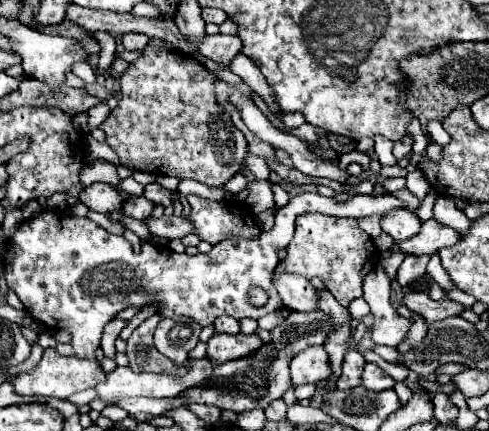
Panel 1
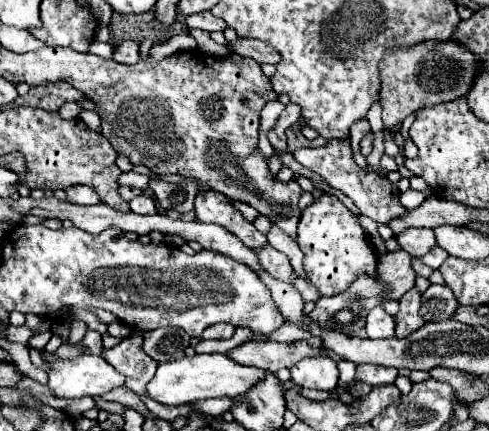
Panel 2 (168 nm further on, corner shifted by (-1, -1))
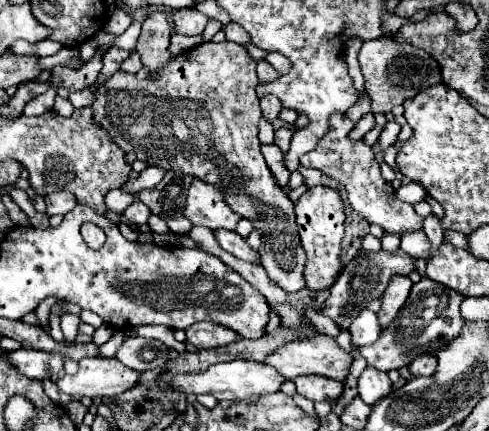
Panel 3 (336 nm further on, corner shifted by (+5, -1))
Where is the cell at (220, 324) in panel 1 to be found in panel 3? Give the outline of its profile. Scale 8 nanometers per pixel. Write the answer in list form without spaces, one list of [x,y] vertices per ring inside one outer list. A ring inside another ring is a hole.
[[[200,321],[186,329],[186,341],[190,341],[198,349],[224,347],[236,339],[238,339],[238,333],[218,323],[212,323],[212,321]]]

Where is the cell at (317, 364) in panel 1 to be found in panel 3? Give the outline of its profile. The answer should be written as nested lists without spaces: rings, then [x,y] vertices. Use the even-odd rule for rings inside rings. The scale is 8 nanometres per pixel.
[[[304,375],[304,377],[296,377],[292,379],[296,385],[298,395],[310,399],[310,401],[334,401],[340,397],[340,393],[344,391],[344,385],[332,379],[324,379],[324,377],[316,377],[316,375]]]

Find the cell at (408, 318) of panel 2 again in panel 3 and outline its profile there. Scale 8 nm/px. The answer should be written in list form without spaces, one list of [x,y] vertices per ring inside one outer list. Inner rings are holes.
[[[394,275],[392,281],[388,283],[384,295],[382,295],[382,307],[380,311],[376,313],[378,317],[378,323],[384,327],[388,325],[388,321],[394,321],[396,313],[400,311],[400,307],[404,305],[408,293],[410,293],[410,287],[412,287],[412,281],[404,275]]]

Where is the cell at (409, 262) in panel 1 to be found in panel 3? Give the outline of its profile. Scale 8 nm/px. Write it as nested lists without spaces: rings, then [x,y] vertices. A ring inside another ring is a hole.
[[[434,213],[424,217],[424,233],[428,235],[428,239],[432,243],[432,253],[434,253],[438,249],[438,245],[444,243],[444,229],[440,225],[440,219]]]

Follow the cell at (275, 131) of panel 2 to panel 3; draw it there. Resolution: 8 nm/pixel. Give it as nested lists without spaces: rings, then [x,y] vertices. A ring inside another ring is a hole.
[[[271,94],[260,99],[260,107],[263,117],[269,122],[278,118],[278,115],[283,108],[280,99]]]

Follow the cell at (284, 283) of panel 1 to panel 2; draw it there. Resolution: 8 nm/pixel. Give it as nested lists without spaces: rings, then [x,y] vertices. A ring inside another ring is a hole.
[[[266,245],[266,247],[262,247],[262,253],[258,253],[258,261],[260,261],[262,269],[266,269],[266,273],[272,275],[274,279],[284,281],[288,285],[294,285],[296,273],[290,265],[290,259],[284,253],[280,253],[274,247]]]

